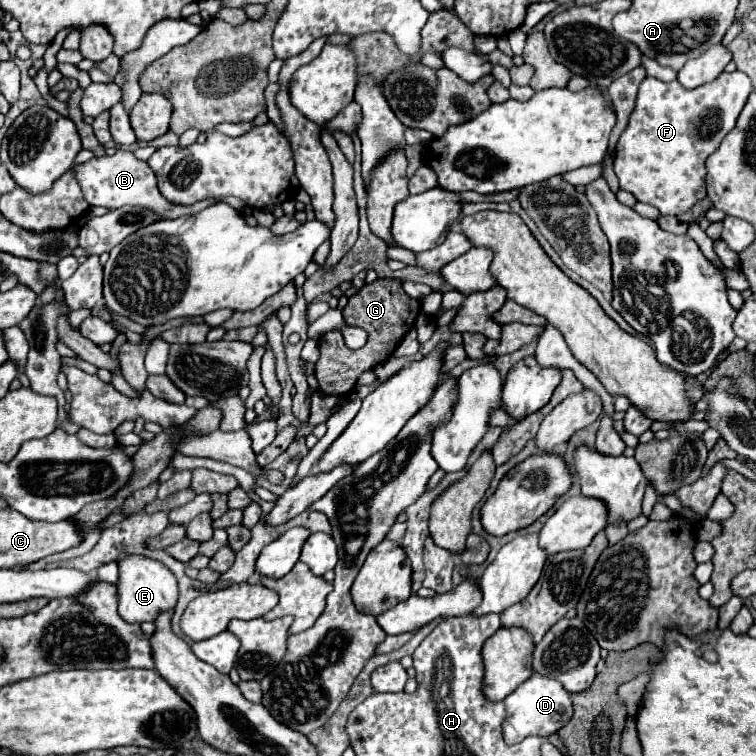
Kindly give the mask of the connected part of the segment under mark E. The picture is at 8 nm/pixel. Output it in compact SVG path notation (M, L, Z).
M123 556L119 560L119 614L125 622L141 624L141 622L155 622L161 612L173 610L179 598L177 580L171 574L167 566L163 566L157 560L151 558L139 558L139 556Z

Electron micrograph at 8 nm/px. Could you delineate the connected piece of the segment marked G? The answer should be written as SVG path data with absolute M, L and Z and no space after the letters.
M383 278L375 280L373 284L365 284L359 294L349 298L347 306L343 308L343 318L349 326L359 326L369 334L369 340L363 348L359 350L349 350L343 342L343 334L339 330L331 330L321 336L319 348L321 348L321 358L315 366L315 376L319 380L319 390L327 396L347 396L355 384L357 378L365 372L375 368L377 364L385 362L401 338L415 326L415 320L421 312L421 302L409 298L403 292L403 286L397 278Z

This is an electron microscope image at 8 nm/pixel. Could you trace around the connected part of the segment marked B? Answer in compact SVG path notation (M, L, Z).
M117 150L113 156L93 158L85 164L75 164L71 170L75 170L75 174L79 174L81 190L85 194L85 200L91 206L103 206L103 208L113 210L113 208L121 208L125 204L133 204L133 206L143 206L143 208L149 208L157 214L163 214L165 218L179 218L185 214L195 214L203 208L215 204L215 200L203 200L203 202L197 202L193 206L179 206L179 204L167 202L161 196L161 192L157 190L155 174L147 166L147 162L137 160L133 156L133 152L129 152L129 150Z

